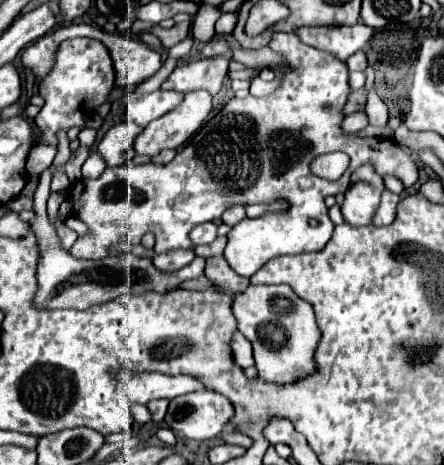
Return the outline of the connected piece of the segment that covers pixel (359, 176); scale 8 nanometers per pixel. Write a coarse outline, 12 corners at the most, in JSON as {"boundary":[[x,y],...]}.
{"boundary":[[370,164],[350,179],[341,204],[351,226],[367,226],[385,188]]}

